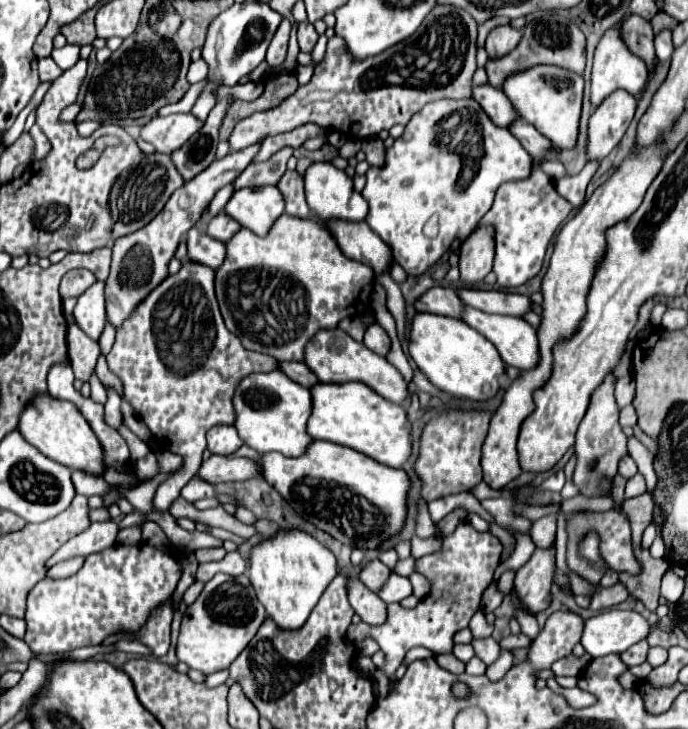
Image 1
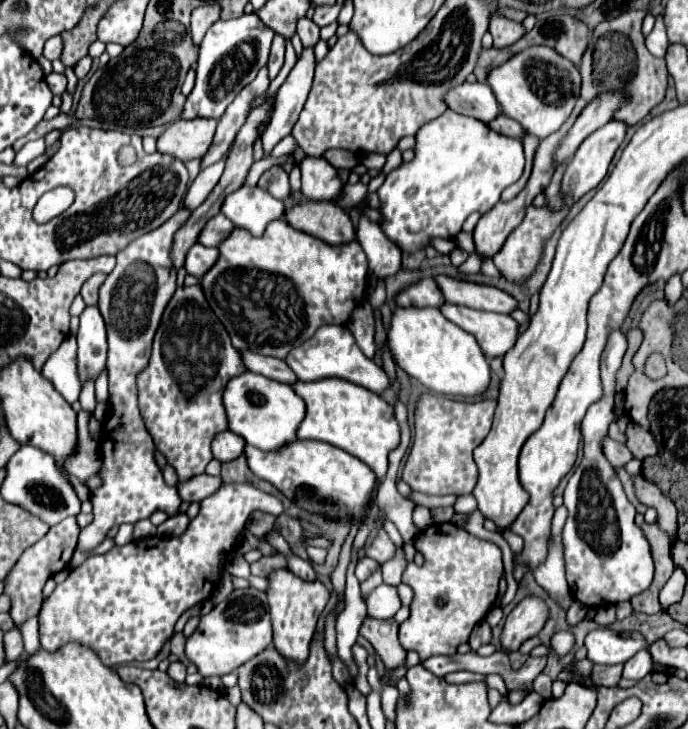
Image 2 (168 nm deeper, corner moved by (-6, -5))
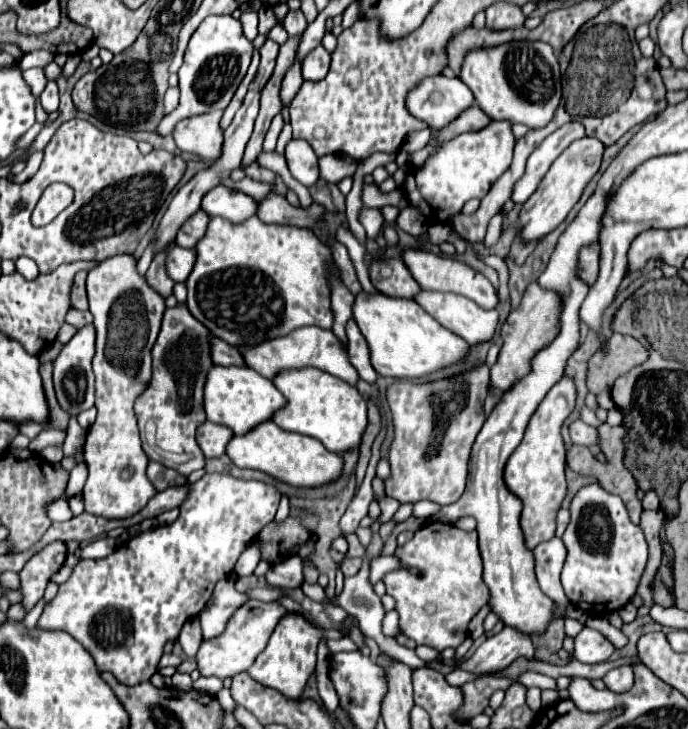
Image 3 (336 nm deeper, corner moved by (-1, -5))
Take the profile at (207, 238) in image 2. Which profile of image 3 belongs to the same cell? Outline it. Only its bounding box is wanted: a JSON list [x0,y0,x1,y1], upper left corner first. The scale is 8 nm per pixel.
[175,211,209,249]

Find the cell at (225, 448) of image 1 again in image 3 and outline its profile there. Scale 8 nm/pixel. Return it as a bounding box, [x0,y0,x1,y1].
[197,421,231,457]

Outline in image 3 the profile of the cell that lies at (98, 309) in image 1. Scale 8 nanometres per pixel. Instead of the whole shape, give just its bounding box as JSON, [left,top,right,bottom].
[53,325,95,417]

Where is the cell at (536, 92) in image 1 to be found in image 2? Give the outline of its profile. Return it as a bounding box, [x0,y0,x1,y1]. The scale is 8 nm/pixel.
[488,45,582,139]

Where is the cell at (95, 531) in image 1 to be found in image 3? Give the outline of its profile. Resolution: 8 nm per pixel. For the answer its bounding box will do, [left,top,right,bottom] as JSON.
[23,599,45,627]

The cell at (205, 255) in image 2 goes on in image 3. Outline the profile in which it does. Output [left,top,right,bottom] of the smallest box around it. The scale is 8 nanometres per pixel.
[167,247,195,281]

